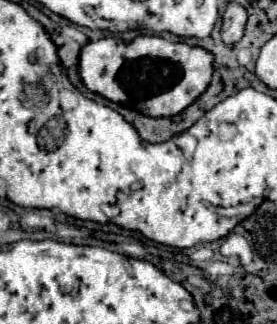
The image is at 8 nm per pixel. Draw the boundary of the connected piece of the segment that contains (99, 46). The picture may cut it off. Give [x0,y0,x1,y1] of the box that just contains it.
[80,35,214,117]

